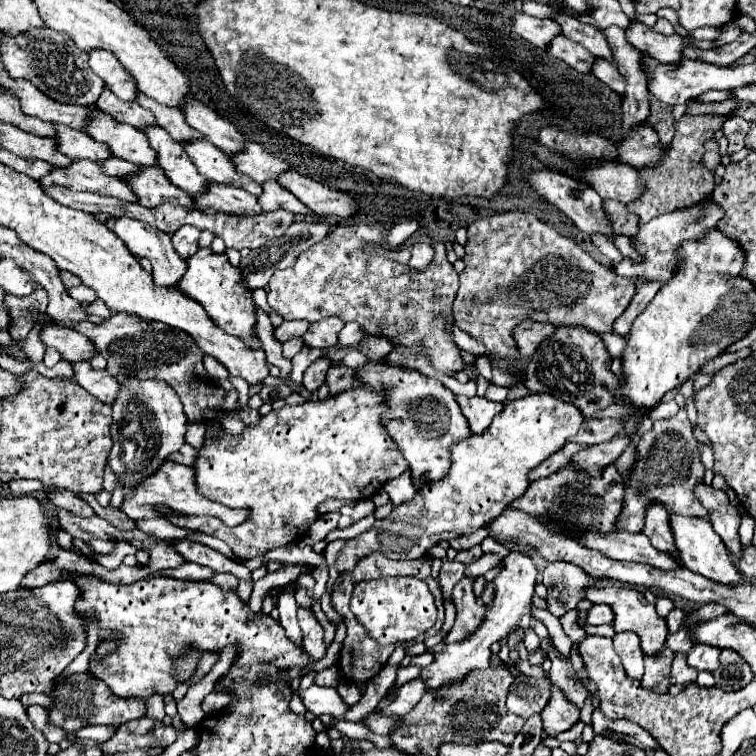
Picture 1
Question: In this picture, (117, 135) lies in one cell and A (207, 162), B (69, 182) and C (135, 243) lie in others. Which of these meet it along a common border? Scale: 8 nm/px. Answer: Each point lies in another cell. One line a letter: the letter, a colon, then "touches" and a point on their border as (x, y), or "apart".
A: apart
B: apart
C: apart

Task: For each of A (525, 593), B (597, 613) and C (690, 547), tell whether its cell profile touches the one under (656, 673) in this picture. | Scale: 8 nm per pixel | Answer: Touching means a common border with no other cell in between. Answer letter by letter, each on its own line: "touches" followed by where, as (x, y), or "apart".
A: apart
B: apart
C: apart

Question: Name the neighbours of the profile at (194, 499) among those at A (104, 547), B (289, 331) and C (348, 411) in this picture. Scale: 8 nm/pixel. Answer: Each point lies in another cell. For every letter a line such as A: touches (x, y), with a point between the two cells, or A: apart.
A: apart
B: apart
C: touches (208, 499)

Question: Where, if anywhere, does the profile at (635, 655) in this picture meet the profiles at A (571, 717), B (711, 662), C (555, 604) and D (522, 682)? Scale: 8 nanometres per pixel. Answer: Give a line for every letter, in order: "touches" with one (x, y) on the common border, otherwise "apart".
A: apart
B: apart
C: apart
D: apart

